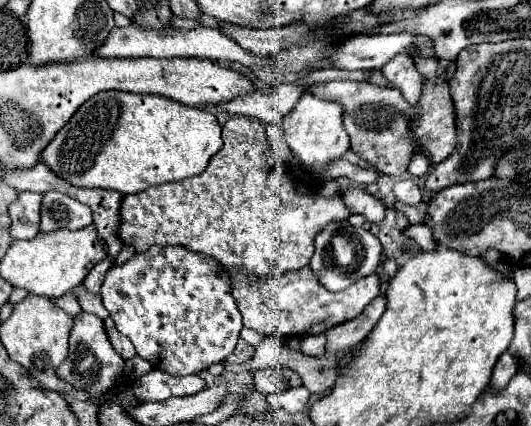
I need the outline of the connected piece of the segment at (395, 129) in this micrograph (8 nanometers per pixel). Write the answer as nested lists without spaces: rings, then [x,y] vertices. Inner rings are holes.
[[[442,78],[428,80],[422,90],[420,104],[412,108],[400,90],[394,88],[378,88],[366,82],[354,80],[334,80],[324,84],[312,84],[304,88],[304,92],[312,92],[320,100],[332,100],[342,104],[344,108],[344,128],[350,136],[350,148],[362,156],[368,164],[372,164],[378,172],[400,178],[414,154],[414,138],[430,158],[432,164],[440,164],[446,160],[456,148],[456,120],[454,106],[448,94],[448,82]]]

